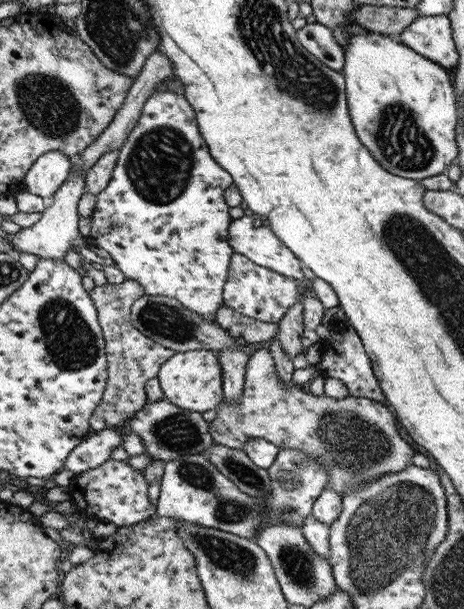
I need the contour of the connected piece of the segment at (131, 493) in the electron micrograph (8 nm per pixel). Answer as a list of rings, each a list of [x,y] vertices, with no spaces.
[[[108,458],[95,469],[74,474],[66,486],[71,503],[84,519],[112,522],[117,528],[134,525],[155,513],[147,492],[147,481],[143,473],[133,469],[124,461]]]

